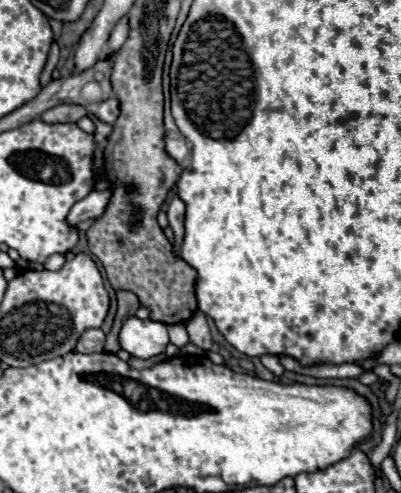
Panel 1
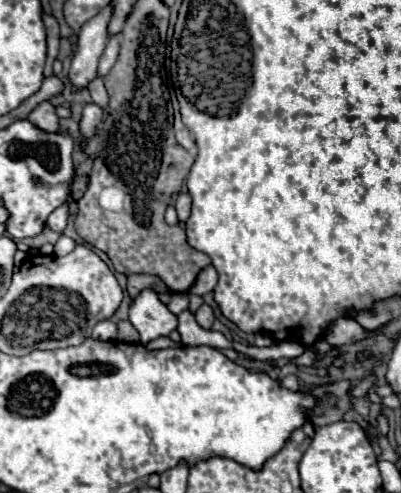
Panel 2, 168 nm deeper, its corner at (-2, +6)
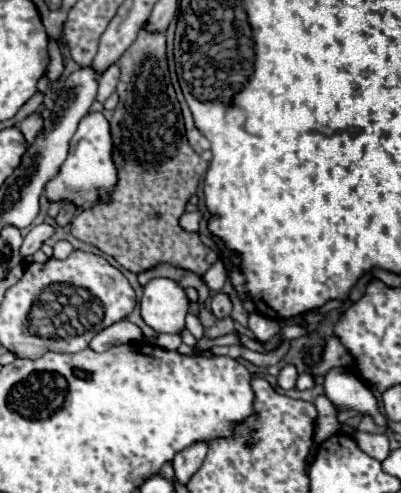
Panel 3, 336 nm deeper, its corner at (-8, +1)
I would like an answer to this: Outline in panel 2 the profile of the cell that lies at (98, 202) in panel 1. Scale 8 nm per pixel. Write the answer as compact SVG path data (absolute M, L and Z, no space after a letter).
M62 205L54 213L50 213L50 217L46 221L46 227L50 227L52 231L58 231L60 233L66 227L66 221L68 221L68 207Z

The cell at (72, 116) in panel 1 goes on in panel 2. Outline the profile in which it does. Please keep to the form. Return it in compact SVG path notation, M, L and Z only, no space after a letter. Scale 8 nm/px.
M48 101L40 103L26 119L32 125L36 125L38 129L42 129L44 133L56 133L58 131L58 117L54 113L54 107Z

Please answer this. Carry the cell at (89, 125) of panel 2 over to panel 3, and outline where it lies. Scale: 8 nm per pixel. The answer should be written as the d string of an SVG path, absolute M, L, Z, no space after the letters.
M88 112L82 118L70 142L68 158L60 166L60 172L56 174L56 178L48 182L48 186L44 188L44 194L52 202L66 200L66 202L74 202L76 206L86 206L96 200L106 200L112 186L116 184L116 166L110 160L110 156L112 156L112 138L110 138L108 120L100 112Z

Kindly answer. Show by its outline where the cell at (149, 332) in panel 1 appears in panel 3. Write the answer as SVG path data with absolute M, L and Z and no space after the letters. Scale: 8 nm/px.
M156 278L144 286L140 314L158 334L180 334L186 326L188 306L184 290L174 280Z

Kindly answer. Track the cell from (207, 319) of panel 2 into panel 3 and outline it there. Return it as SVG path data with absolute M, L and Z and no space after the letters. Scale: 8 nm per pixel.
M218 292L218 294L212 298L210 310L212 310L212 314L214 314L216 318L226 318L226 316L230 316L230 312L232 312L232 302L230 302L230 298L228 298L226 294L220 294L220 292Z

